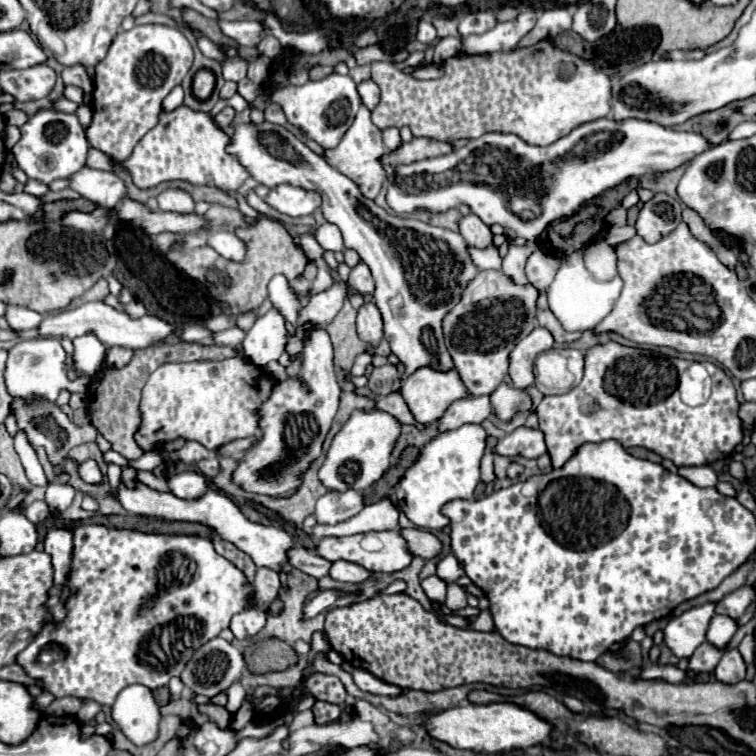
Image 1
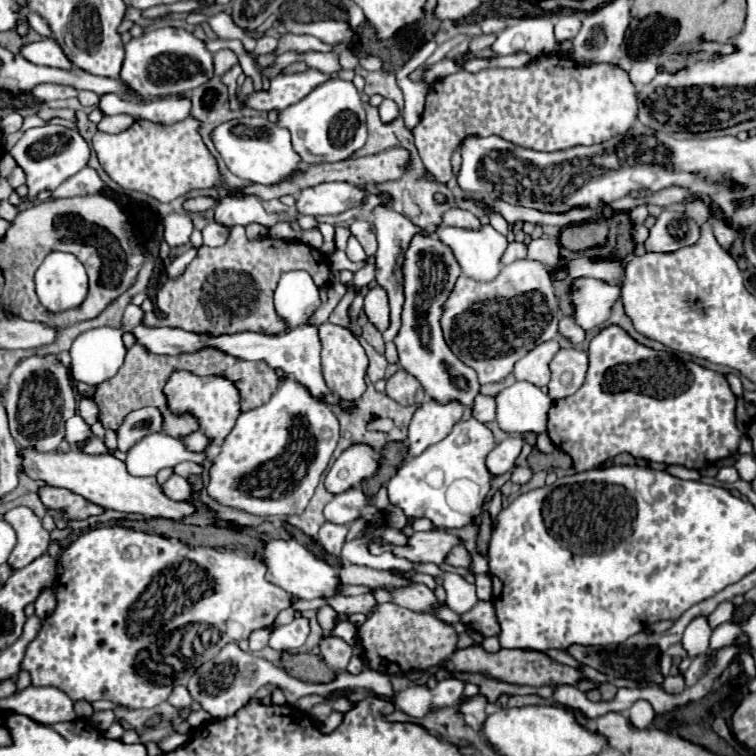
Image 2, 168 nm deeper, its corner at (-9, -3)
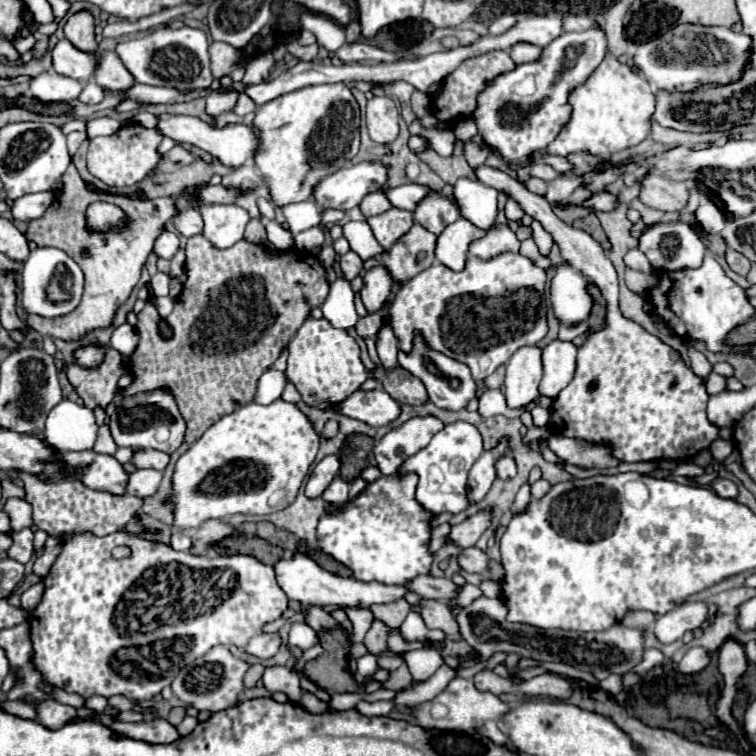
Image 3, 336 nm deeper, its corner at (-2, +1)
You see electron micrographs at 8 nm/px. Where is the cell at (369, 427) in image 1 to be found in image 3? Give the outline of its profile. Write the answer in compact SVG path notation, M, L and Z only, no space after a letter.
M326 456L324 460L320 460L314 466L314 470L312 470L312 474L310 474L308 482L306 482L304 494L308 498L318 498L328 488L330 480L334 480L334 476L338 474L338 470L340 470L338 456Z

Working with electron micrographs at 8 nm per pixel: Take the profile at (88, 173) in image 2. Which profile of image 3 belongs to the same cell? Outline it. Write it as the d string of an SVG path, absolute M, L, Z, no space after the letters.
M38 192L38 194L22 196L22 198L14 200L14 204L10 208L12 218L20 220L20 222L36 220L36 218L40 218L48 210L48 206L50 206L52 200L54 200L52 192Z

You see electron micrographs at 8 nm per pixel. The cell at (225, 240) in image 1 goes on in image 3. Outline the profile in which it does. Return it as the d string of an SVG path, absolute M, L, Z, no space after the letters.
M180 196L174 202L174 206L178 206L178 214L172 216L172 224L176 226L176 230L186 238L190 238L194 234L200 234L204 222L202 222L200 212L194 206L188 206L188 198Z

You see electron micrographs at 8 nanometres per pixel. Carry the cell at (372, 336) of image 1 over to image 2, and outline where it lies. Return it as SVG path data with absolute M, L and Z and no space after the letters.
M375 286L365 294L365 314L379 332L385 332L389 328L389 304L383 288Z

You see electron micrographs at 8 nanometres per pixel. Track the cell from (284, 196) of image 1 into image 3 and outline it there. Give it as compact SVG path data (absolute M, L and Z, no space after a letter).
M358 162L354 166L342 168L314 188L316 202L322 210L350 210L362 202L370 192L378 192L388 182L388 166L382 162Z

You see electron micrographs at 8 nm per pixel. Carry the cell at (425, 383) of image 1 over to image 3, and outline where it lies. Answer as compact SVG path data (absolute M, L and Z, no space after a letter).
M416 416L402 426L390 430L376 446L374 458L382 474L396 472L406 458L422 450L436 432L440 432L444 424L434 416Z

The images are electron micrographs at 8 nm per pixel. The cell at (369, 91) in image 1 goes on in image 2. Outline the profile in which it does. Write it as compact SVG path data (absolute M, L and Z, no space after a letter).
M383 100L381 106L379 106L379 114L381 114L381 120L383 122L391 122L393 118L399 116L399 108L393 100Z

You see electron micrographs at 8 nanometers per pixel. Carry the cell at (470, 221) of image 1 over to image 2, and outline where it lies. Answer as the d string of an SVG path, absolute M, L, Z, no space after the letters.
M451 208L443 216L443 226L455 226L455 228L467 228L467 230L479 230L481 222L475 214L459 208Z

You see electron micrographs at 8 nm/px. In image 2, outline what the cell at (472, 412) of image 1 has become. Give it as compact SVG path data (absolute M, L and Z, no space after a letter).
M477 394L477 398L473 400L473 406L471 406L471 416L477 418L479 422L491 422L491 420L495 420L493 396Z

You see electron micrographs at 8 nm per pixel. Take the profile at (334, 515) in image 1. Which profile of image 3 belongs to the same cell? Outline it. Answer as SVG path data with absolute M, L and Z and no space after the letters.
M336 476L332 484L322 492L322 500L328 504L344 504L348 500L348 490L350 490L350 484L340 476Z

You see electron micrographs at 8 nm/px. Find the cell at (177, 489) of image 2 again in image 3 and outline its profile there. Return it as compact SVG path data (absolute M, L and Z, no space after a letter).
M134 470L128 472L128 484L126 484L126 494L138 496L138 498L148 498L154 496L162 480L162 472L158 470Z

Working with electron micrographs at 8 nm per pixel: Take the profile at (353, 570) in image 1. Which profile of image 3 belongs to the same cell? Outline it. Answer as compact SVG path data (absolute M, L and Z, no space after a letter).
M422 600L420 604L420 614L426 622L428 628L438 628L446 634L446 640L462 640L460 636L460 628L458 628L458 622L454 620L452 612L448 610L448 606L444 602L438 602L438 600Z

